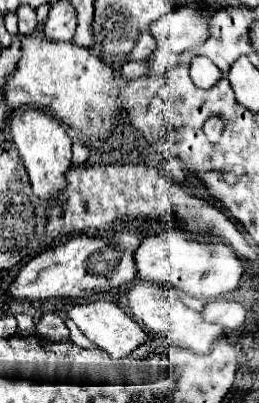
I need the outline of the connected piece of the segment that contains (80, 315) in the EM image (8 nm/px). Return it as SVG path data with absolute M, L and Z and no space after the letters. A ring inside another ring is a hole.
M94 301L94 303L84 303L84 305L74 305L68 311L68 317L80 327L80 331L92 343L96 343L102 351L106 351L114 359L130 355L134 349L138 349L140 345L144 345L148 341L148 335L144 333L144 329L132 317L128 317L124 313L124 309L120 309L116 303L110 303L110 301Z

